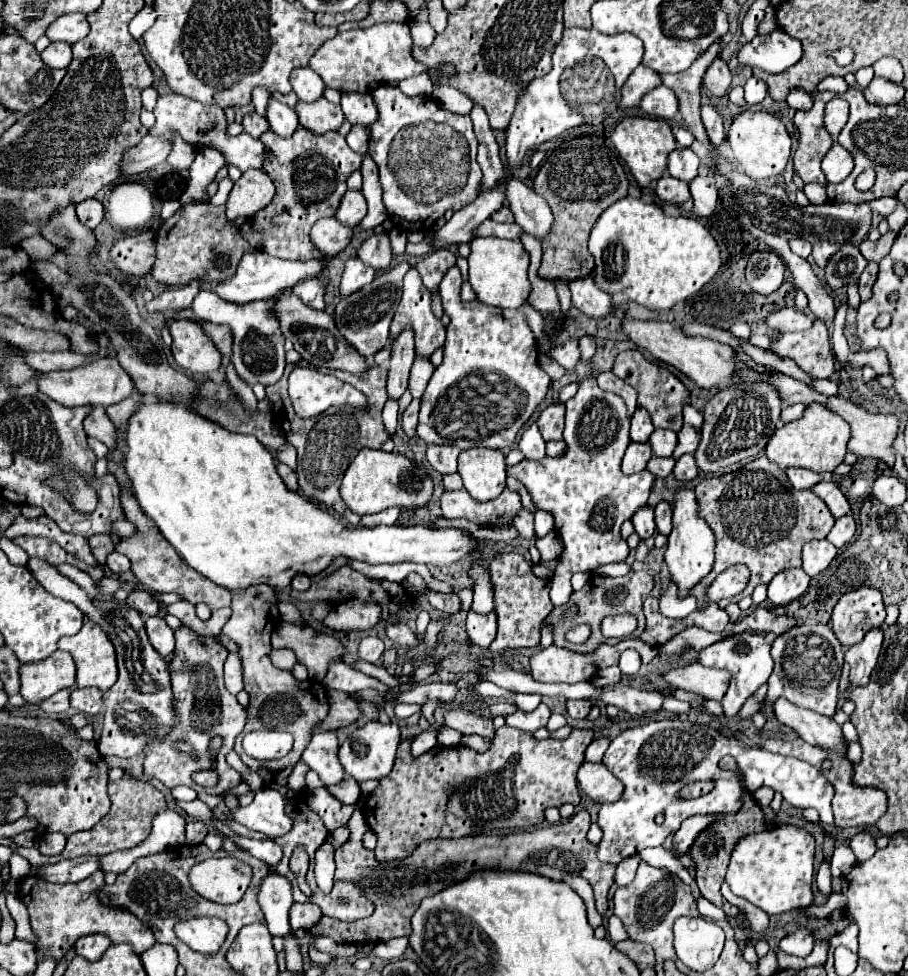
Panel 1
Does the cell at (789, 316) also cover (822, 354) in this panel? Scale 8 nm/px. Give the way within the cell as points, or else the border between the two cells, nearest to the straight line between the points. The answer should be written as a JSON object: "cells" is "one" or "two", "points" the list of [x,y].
{"cells":"two","points":[[775,334],[805,331],[806,329],[809,329],[811,326],[813,326],[815,318]]}

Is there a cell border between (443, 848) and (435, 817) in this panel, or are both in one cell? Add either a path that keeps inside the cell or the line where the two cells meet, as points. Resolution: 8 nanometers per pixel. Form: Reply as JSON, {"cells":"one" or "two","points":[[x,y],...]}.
{"cells":"two","points":[[374,850],[376,859],[384,864],[409,857],[420,843],[429,840],[460,838],[476,836],[477,834],[510,834],[521,830]]}

